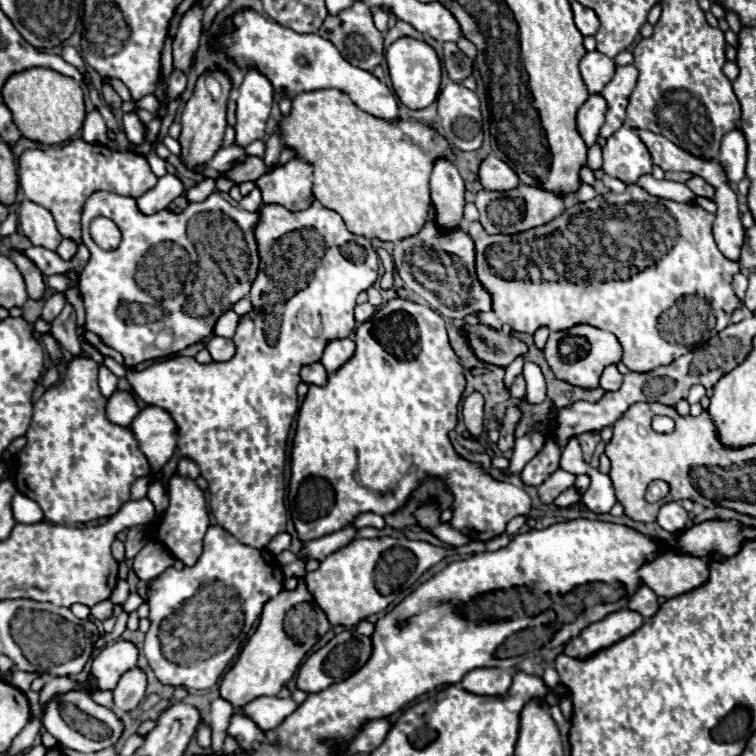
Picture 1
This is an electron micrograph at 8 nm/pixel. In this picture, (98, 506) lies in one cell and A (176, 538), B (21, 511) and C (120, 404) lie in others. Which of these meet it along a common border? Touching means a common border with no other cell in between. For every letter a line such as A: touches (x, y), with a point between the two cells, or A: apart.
A: apart
B: touches (34, 501)
C: touches (110, 420)

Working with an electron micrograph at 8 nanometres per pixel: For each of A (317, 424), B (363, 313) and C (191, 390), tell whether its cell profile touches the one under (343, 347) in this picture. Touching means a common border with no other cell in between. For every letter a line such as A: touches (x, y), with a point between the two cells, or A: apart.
A: touches (348, 360)
B: apart
C: touches (331, 341)

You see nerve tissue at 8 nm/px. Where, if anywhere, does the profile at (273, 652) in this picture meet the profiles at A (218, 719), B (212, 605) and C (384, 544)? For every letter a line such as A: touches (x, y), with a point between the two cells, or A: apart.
A: touches (227, 701)
B: touches (269, 599)
C: touches (317, 603)

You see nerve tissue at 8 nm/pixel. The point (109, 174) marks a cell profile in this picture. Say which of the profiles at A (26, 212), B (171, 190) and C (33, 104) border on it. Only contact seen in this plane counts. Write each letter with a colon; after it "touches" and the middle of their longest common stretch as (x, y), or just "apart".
A: touches (48, 211)
B: touches (149, 189)
C: touches (64, 143)

